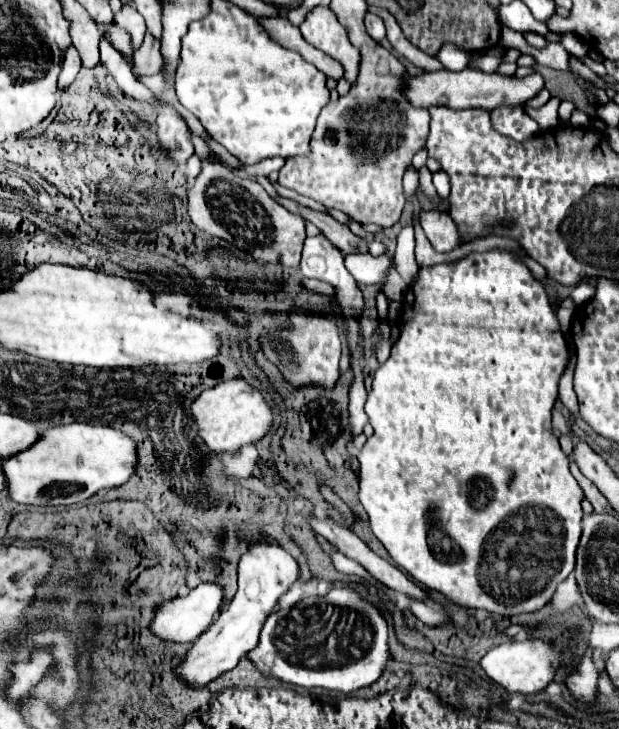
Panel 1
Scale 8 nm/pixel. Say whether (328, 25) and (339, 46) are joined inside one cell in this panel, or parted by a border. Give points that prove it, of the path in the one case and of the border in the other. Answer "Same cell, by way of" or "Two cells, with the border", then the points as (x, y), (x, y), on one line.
Same cell, by way of (339, 35)

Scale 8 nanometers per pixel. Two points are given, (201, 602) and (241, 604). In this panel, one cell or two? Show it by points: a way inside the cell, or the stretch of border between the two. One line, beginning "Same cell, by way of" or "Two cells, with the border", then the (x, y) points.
Two cells, with the border (188, 643), (194, 642), (205, 630), (207, 630), (207, 628), (219, 617), (220, 610)

